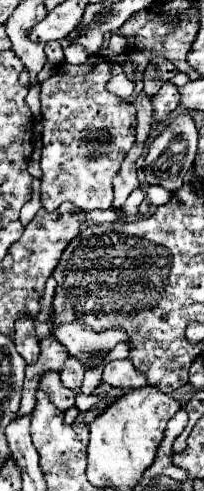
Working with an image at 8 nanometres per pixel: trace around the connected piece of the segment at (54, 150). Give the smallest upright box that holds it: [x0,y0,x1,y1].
[41,55,135,211]

